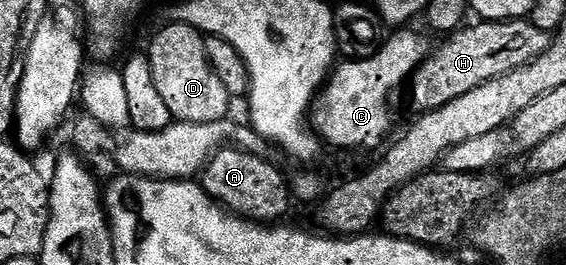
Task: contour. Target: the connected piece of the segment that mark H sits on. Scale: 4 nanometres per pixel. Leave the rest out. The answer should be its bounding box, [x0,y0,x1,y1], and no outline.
[408,19,550,113]

